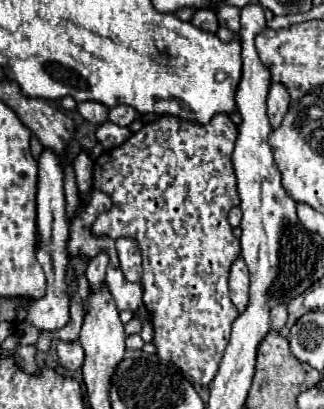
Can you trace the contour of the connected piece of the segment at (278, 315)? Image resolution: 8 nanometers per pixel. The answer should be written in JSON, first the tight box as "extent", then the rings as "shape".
{"extent":[270,304,288,332],"shape":[[[278,304],[276,308],[272,308],[270,320],[272,320],[272,328],[274,328],[276,332],[280,332],[280,330],[284,328],[286,318],[288,318],[288,312],[286,312],[286,306],[284,306],[284,304]]]}

